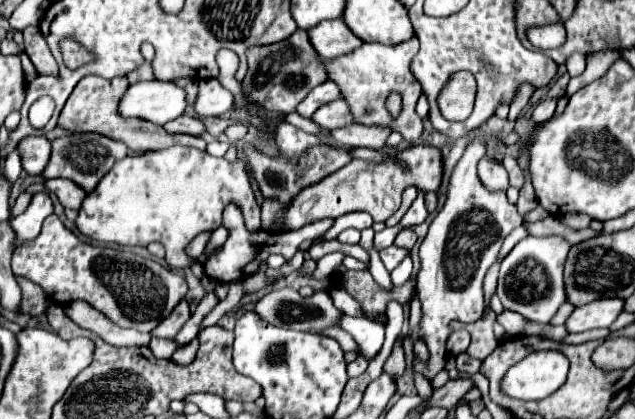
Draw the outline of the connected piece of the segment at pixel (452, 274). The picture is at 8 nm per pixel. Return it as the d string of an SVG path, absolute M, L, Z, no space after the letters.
M475 136L467 144L461 160L451 174L447 202L433 218L419 250L421 270L417 274L417 296L421 300L423 312L419 322L419 336L429 350L429 358L421 362L417 356L413 356L411 374L419 372L427 380L433 380L433 376L445 368L445 344L451 334L451 324L473 324L483 316L483 278L489 266L495 262L503 238L513 228L523 224L517 206L507 200L507 194L501 190L491 192L479 180L477 162L485 156L485 152L487 142L481 136Z

